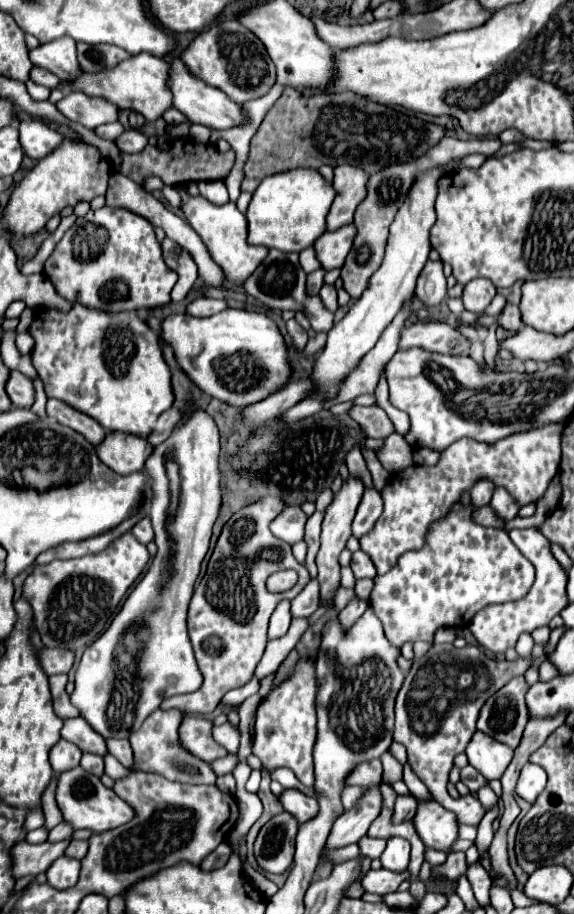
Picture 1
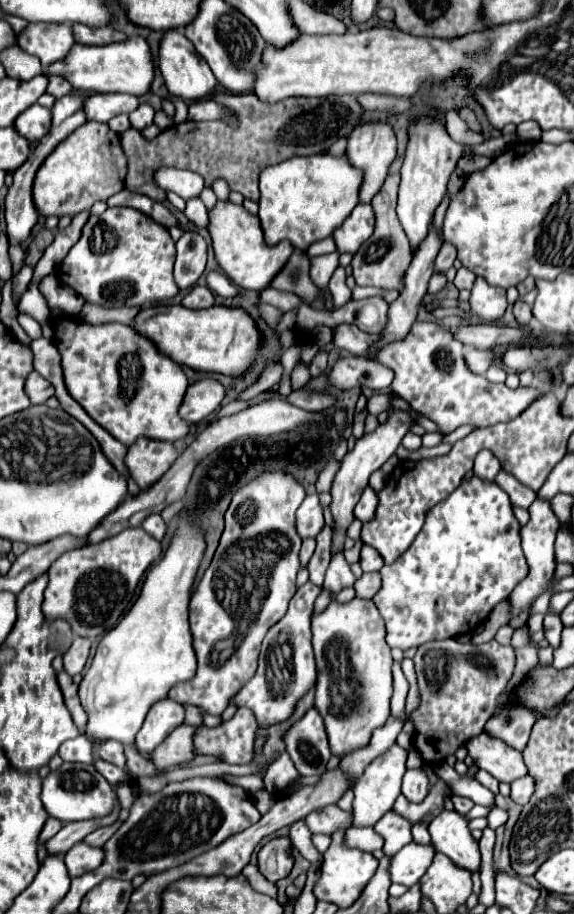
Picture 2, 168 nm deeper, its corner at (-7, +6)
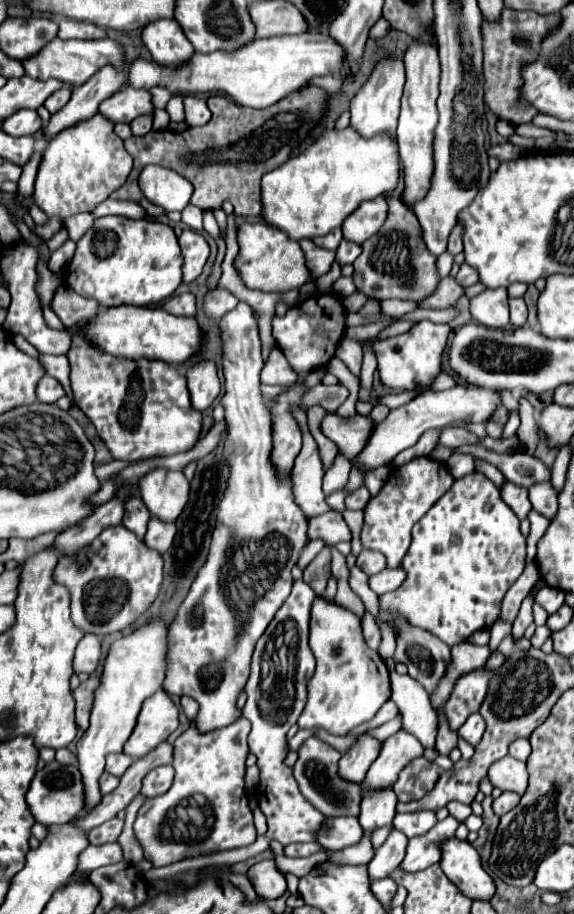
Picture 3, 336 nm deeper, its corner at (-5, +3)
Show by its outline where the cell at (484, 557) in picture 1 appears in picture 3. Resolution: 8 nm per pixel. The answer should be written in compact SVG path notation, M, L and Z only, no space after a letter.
M473 471L457 479L451 491L445 493L413 527L413 541L401 567L407 571L405 585L379 597L381 617L389 621L391 613L399 613L411 625L429 629L443 643L453 647L467 641L475 631L491 629L499 619L501 601L507 589L525 569L525 537L519 531L517 515L505 505L505 501L501 501L501 493L493 481Z

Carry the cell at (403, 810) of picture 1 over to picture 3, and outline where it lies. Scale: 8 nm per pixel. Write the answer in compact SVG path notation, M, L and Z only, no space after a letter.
M417 757L409 765L405 765L405 769L399 773L393 785L393 791L399 801L421 799L433 789L439 775L441 775L441 769L435 765L435 761Z

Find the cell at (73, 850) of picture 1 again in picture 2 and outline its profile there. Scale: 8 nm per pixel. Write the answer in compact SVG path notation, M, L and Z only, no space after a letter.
M115 822L115 824L111 824L111 826L105 826L105 828L99 828L99 830L95 830L95 832L91 832L83 842L85 844L89 844L89 846L103 846L105 842L107 842L107 838L111 838L111 834L117 830L117 826L119 826L121 822Z

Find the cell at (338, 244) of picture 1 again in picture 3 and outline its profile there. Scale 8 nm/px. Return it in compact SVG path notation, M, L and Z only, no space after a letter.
M377 197L371 201L363 201L345 221L343 221L343 237L355 243L363 243L373 237L387 217L387 199Z

